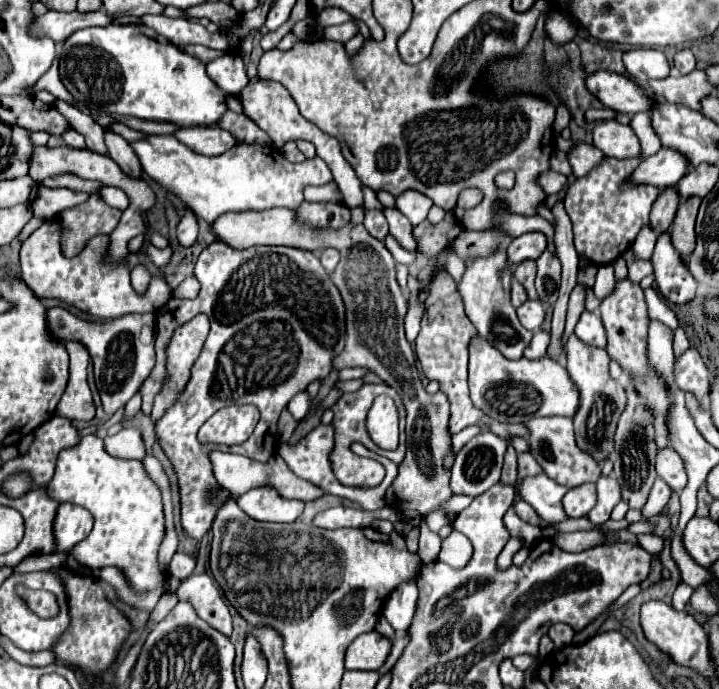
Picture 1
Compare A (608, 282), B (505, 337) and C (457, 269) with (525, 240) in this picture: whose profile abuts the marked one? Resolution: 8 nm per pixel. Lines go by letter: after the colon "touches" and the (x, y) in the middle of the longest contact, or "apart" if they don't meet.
A: apart
B: touches (507, 257)
C: apart

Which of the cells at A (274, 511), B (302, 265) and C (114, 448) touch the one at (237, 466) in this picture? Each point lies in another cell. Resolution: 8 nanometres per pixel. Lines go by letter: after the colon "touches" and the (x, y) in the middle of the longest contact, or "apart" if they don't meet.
A: touches (276, 492)
B: touches (233, 453)
C: apart

